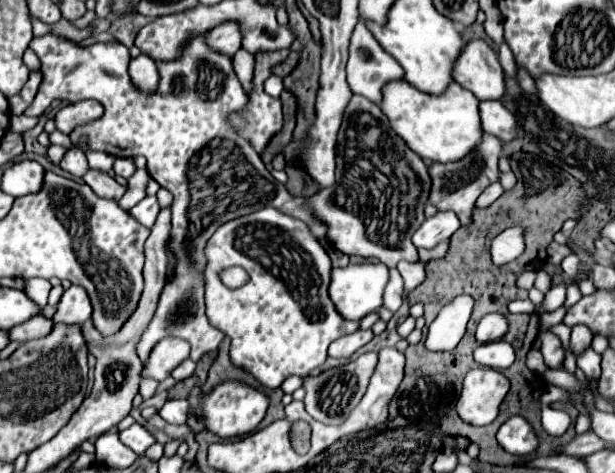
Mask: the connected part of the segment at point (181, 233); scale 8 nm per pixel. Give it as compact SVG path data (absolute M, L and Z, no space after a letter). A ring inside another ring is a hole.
M47 33L43 37L35 37L29 45L37 57L41 59L41 85L39 91L33 99L33 103L25 109L23 115L31 115L31 117L39 117L45 113L50 104L59 99L59 101L69 101L69 103L79 103L85 99L93 99L97 103L103 105L103 115L95 121L89 121L85 125L75 127L73 131L73 143L79 141L81 135L89 137L89 145L97 151L105 151L113 157L137 157L143 155L147 159L147 171L149 175L165 189L171 191L173 195L173 203L171 203L171 211L173 211L173 231L171 231L171 243L169 249L175 257L175 269L171 275L171 281L165 285L161 297L159 297L159 305L155 311L155 317L151 319L151 323L147 325L147 329L143 331L139 343L137 343L137 355L141 359L141 363L147 363L147 355L151 355L155 343L159 343L159 339L163 337L181 337L185 341L189 341L191 345L191 359L197 363L205 353L211 353L219 347L219 343L223 341L223 333L219 329L215 329L205 315L205 287L203 287L203 267L207 265L207 257L205 257L205 245L207 239L211 239L211 235L227 221L237 219L241 215L253 213L257 209L263 207L275 207L279 211L283 211L285 215L297 217L301 221L305 221L311 229L311 233L319 239L325 237L327 227L317 221L311 211L307 207L303 207L305 199L303 197L291 197L285 189L285 185L281 185L279 181L273 179L273 175L265 169L263 161L259 159L259 155L255 153L255 149L243 139L239 137L233 129L229 129L227 125L227 115L241 109L247 103L247 95L233 71L231 65L231 57L227 55L219 55L215 51L211 51L205 45L205 37L197 37L193 39L187 49L183 51L183 55L177 61L169 61L169 63L157 63L159 65L159 91L155 95L143 95L139 93L129 75L127 75L127 61L117 61L117 59L127 59L127 47L121 45L119 41L111 41L111 43L95 43L91 47L85 47L87 51L87 61L89 65L79 65L79 57L75 57L73 63L67 61L67 39ZM215 147L215 163L211 163L213 159L209 155L211 149ZM239 199L239 207L229 207L229 201ZM193 203L199 205L199 213L193 213L197 209L189 209Z

